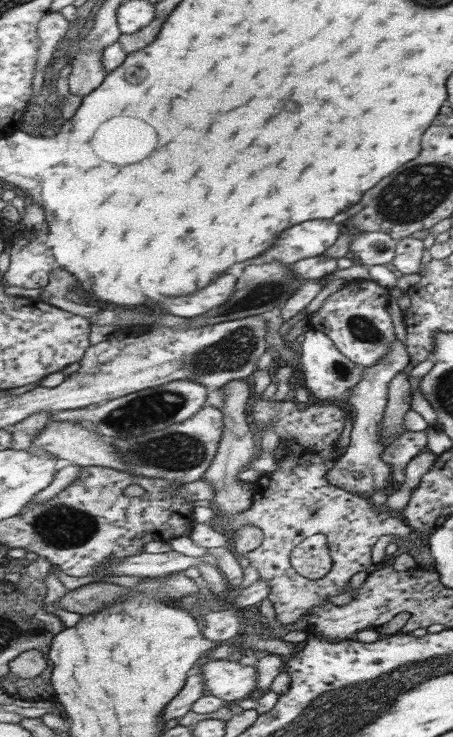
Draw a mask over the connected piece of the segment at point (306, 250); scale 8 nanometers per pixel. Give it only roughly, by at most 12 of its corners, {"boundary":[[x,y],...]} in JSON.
{"boundary":[[315,219],[289,228],[251,265],[321,256],[346,225]]}

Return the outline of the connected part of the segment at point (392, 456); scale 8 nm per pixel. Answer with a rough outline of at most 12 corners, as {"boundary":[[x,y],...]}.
{"boundary":[[408,431],[381,453],[392,480],[407,480],[407,464],[428,449],[427,431]]}

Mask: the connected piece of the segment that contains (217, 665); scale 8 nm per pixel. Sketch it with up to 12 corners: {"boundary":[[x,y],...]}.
{"boundary":[[237,656],[197,666],[210,694],[229,703],[257,690],[257,665]]}

